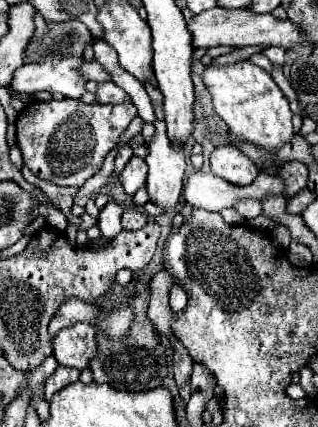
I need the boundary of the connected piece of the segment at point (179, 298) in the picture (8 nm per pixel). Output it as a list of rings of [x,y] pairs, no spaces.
[[[173,285],[171,287],[171,291],[169,291],[169,305],[171,305],[173,313],[185,311],[185,307],[187,307],[187,293],[183,291],[181,285]]]

